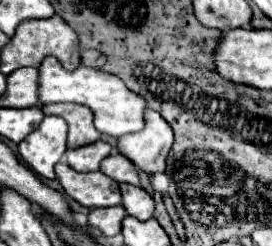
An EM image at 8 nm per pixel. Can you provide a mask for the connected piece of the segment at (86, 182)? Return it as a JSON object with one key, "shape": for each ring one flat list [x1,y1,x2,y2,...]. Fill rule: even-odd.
{"shape":[[57,163,55,173,65,193,89,209,113,207,121,203,119,183,115,183,111,177,107,177,101,171,79,173,65,163]]}

